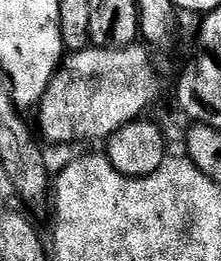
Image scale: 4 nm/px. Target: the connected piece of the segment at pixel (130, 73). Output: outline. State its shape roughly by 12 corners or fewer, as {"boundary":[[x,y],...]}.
{"boundary":[[148,46],[66,54],[35,108],[53,143],[108,140],[161,91]]}

